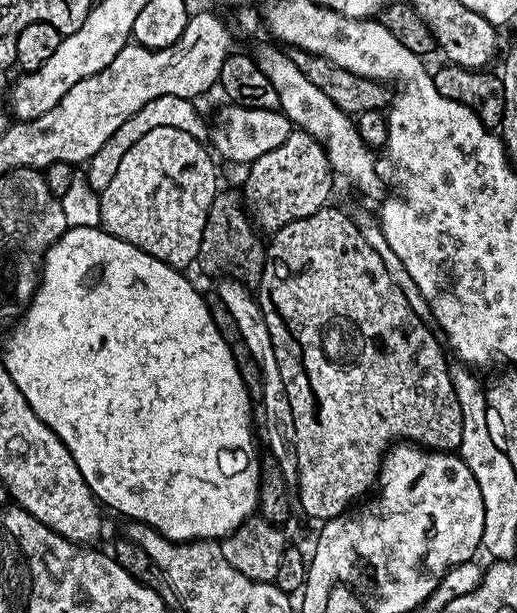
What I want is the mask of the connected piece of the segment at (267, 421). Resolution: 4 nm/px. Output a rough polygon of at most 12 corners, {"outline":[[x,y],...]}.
{"outline":[[250,287],[215,291],[260,368],[263,434],[289,484],[299,481],[293,408],[264,313]]}

